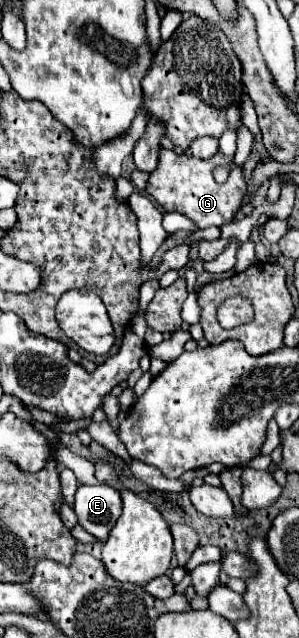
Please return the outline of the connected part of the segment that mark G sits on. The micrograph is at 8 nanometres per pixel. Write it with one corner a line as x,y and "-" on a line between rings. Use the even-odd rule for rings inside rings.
161,149
159,151
159,165
149,177
147,193
165,211
177,211
177,213
189,217
191,221
195,221
195,225
199,229
205,229
209,225
221,227
221,225
233,221
237,209
241,207
241,199
245,195
247,185
245,185
241,167
235,167
235,165
231,165
229,179
219,185
213,177
213,169
217,165
231,165
231,161
225,159
221,153
211,157
211,159
201,161
201,159
195,159
195,157
189,157
189,155
177,155
175,151

